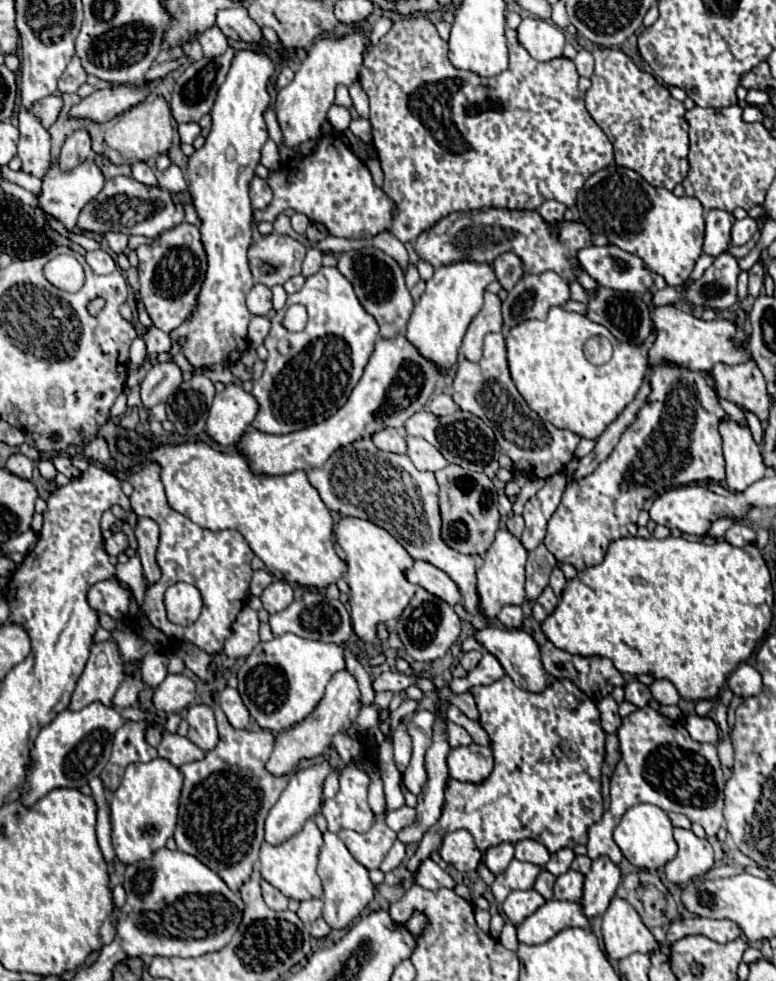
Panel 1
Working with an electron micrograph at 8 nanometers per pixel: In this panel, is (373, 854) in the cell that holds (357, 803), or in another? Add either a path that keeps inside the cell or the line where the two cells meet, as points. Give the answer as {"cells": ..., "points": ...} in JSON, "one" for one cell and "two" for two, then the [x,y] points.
{"cells":"two","points":[[338,834],[341,830],[344,829],[356,831],[356,833],[366,834],[370,830],[370,827],[374,822],[375,815]]}

